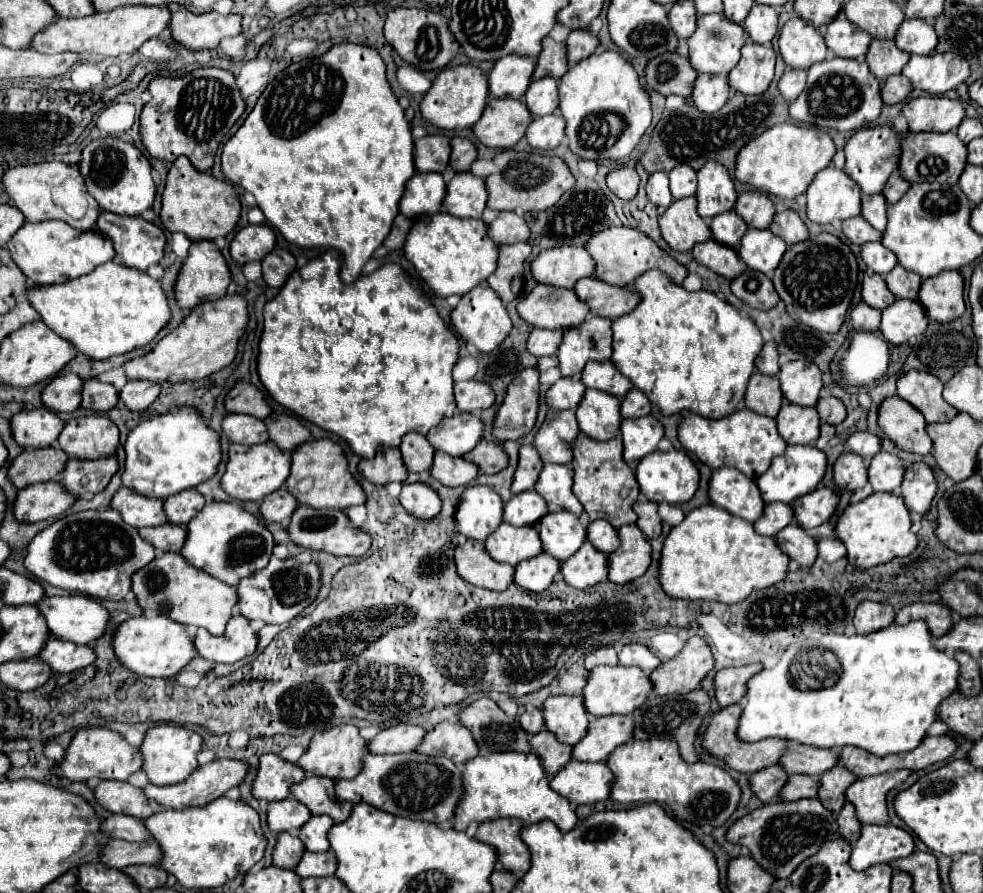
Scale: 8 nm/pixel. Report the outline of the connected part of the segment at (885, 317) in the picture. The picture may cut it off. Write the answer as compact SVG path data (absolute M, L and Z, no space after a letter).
M898 298L892 306L882 312L880 330L892 344L908 342L914 336L924 334L928 328L928 316L918 300Z

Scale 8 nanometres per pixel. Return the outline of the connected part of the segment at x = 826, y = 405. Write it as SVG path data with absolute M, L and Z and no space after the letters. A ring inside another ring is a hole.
M834 396L820 398L818 404L816 404L816 408L818 408L818 414L820 414L822 422L826 422L826 424L840 424L846 418L846 406L844 406L844 402L838 400L838 398L834 398Z

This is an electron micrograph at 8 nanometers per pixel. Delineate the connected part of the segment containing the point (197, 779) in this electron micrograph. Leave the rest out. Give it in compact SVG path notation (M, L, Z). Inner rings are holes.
M222 758L222 760L212 760L206 766L196 768L184 782L180 784L172 784L172 786L154 786L154 784L146 784L142 788L142 792L150 798L156 800L160 806L164 808L188 808L188 806L206 806L212 800L220 798L226 790L238 786L246 776L246 764L230 760L230 758Z

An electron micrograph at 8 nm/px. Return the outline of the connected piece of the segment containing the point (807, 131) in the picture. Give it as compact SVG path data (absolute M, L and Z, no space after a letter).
M786 122L766 130L762 136L754 138L750 144L746 144L746 148L742 148L736 160L736 178L766 194L796 198L806 192L812 178L830 164L834 154L836 146L828 132Z

